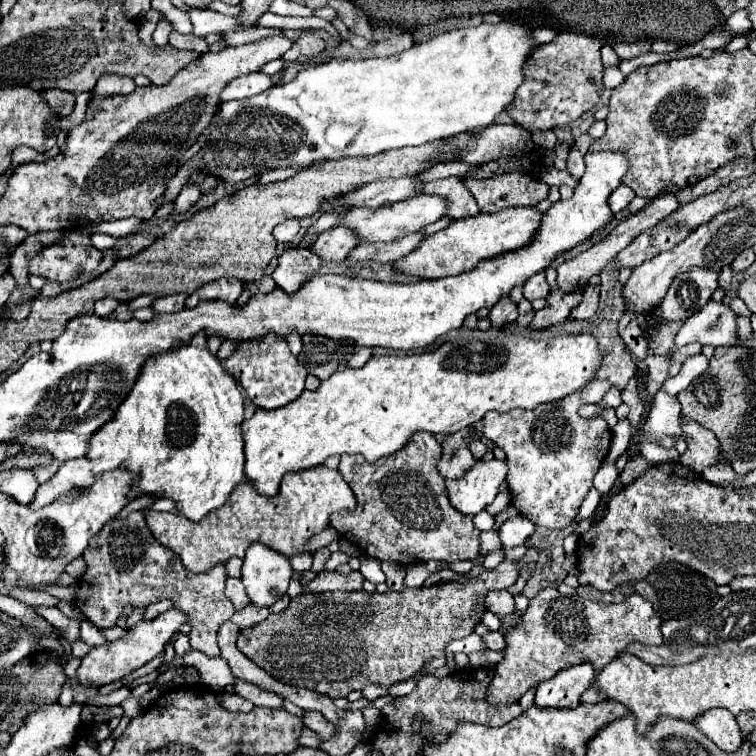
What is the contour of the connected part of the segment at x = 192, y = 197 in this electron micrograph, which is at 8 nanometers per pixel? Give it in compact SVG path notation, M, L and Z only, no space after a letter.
M184 185L182 191L180 191L180 195L176 197L174 211L182 213L182 211L190 209L198 201L198 197L200 197L200 187L198 185Z

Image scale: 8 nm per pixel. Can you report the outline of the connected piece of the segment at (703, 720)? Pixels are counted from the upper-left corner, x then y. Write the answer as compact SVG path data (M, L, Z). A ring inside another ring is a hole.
M708 709L692 721L716 747L732 753L742 745L736 717L726 709Z

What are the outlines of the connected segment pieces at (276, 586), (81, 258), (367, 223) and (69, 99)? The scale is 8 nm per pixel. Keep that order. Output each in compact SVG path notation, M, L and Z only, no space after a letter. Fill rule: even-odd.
M252 543L242 565L242 583L252 603L270 607L288 591L292 565L280 551L272 551L262 543Z
M70 231L62 241L36 255L28 269L30 275L40 275L50 281L68 281L84 271L96 269L100 257L102 251L92 245L90 237L80 231Z
M416 195L408 201L398 201L392 205L384 205L378 209L354 209L352 213L348 213L348 217L344 217L344 221L340 221L342 225L348 225L350 229L354 229L354 233L358 233L358 237L362 241L392 241L396 237L404 237L412 231L420 231L426 225L442 219L446 215L448 203L444 197L440 195Z
M46 89L44 97L52 105L52 109L56 109L62 117L68 117L72 113L72 109L74 109L74 103L76 103L74 93L60 91L60 89Z

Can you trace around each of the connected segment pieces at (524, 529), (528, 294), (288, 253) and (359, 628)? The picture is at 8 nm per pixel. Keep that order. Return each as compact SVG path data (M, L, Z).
M522 515L510 517L504 521L504 525L500 527L500 541L506 549L516 547L526 543L534 533L534 523Z
M536 273L532 275L526 283L524 283L524 297L528 301L534 301L534 299L540 299L540 297L546 297L550 291L548 283L546 283L546 273Z
M286 249L278 257L278 267L272 273L276 285L280 285L288 295L294 295L312 275L322 267L322 257L312 249Z
M502 561L496 569L486 569L482 571L478 577L465 581L464 583L438 583L438 585L432 585L432 587L416 587L416 589L404 589L404 591L388 591L388 593L366 593L366 591L352 591L352 593L346 593L346 591L332 591L332 593L302 593L294 599L290 599L290 605L282 611L282 613L270 613L266 621L250 627L250 629L244 629L240 631L238 635L238 649L248 657L252 659L260 669L264 669L268 675L272 675L274 679L282 681L282 683L288 683L288 685L294 685L294 687L306 687L306 689L312 689L316 693L324 693L332 699L340 699L340 697L346 697L348 693L352 691L362 691L366 685L372 685L372 683L378 683L378 685L384 685L384 687L390 687L398 681L406 681L410 677L414 677L432 657L440 657L444 655L444 647L452 641L452 639L462 639L466 635L470 635L474 631L474 625L480 623L484 611L486 611L486 605L484 605L484 597L488 591L492 589L506 589L510 585L516 583L520 575L520 569L518 569L518 561Z

